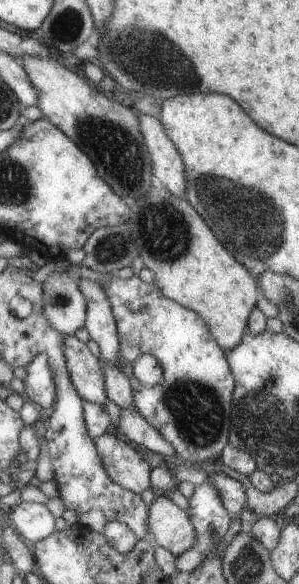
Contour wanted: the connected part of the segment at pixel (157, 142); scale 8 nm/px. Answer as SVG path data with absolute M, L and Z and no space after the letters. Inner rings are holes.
M137 112L137 118L155 182L163 185L173 196L184 198L186 176L175 145L163 132L157 117Z

